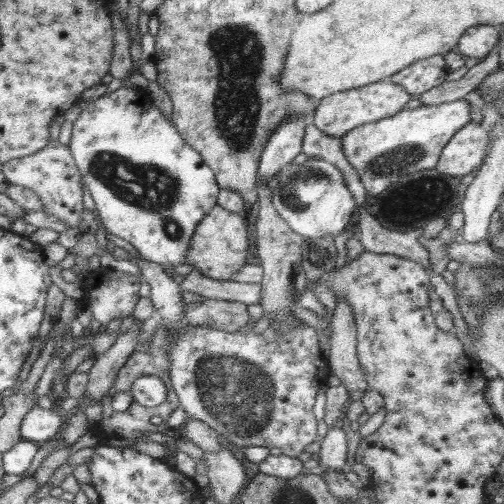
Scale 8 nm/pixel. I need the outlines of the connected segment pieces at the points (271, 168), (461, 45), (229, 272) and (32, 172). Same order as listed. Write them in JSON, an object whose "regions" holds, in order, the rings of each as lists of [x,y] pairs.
{"regions":[[[[290,116],[276,128],[261,154],[258,181],[273,183],[280,170],[291,165],[294,158],[302,154],[305,126],[305,118]]],[[[478,25],[471,26],[459,38],[455,48],[464,58],[483,58],[499,42],[497,26]]],[[[216,205],[195,229],[187,253],[186,271],[200,270],[203,276],[213,280],[231,280],[245,265],[248,246],[247,223],[243,213],[232,213]]],[[[52,139],[38,152],[2,164],[2,172],[7,182],[32,190],[38,195],[44,213],[55,217],[68,229],[80,229],[82,213],[85,210],[83,178],[69,146],[62,144],[58,139]]]]}

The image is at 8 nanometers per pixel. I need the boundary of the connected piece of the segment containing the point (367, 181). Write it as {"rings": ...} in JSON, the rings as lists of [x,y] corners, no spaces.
{"rings":[[[466,99],[402,109],[394,116],[356,126],[348,134],[344,134],[340,137],[342,151],[350,165],[356,169],[368,195],[380,195],[406,173],[436,168],[441,150],[446,143],[457,130],[472,121],[470,112],[472,105]]]}

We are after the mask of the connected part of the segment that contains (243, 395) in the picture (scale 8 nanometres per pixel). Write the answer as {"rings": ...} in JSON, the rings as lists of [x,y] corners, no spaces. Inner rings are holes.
{"rings":[[[131,257],[129,260],[140,266],[141,283],[148,283],[152,288],[149,298],[156,308],[154,315],[165,322],[165,328],[173,333],[168,350],[170,378],[187,419],[206,422],[219,436],[230,439],[236,446],[281,448],[282,453],[289,457],[300,456],[308,444],[320,440],[316,433],[317,418],[313,413],[313,406],[320,386],[326,384],[330,374],[328,363],[319,349],[319,338],[314,328],[302,324],[296,331],[282,335],[279,332],[279,324],[282,322],[272,322],[262,333],[255,330],[247,334],[241,334],[239,331],[232,333],[210,326],[187,326],[187,330],[183,330],[181,325],[188,304],[182,297],[183,290],[180,285],[164,272],[162,265],[146,260],[138,261]]]}

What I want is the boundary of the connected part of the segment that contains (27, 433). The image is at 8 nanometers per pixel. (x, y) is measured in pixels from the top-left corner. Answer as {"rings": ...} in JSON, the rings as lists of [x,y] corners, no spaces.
{"rings":[[[36,404],[32,410],[28,410],[20,424],[20,437],[22,440],[43,444],[57,436],[62,424],[65,424],[65,420],[60,414]]]}

